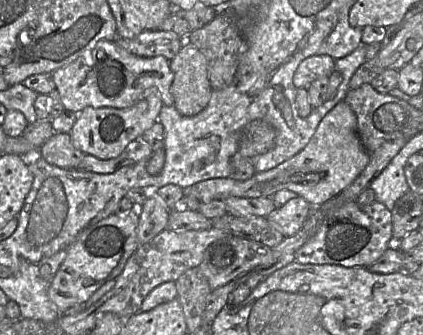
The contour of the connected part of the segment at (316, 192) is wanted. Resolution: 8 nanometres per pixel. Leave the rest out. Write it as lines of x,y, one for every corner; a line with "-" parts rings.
339,102
320,122
309,143
298,154
279,166
245,181
234,178
216,178
199,182
184,190
184,196
195,196
200,203
227,197
272,197
280,190
290,190
318,207
348,188
370,162
370,154
357,133
357,118
351,107

